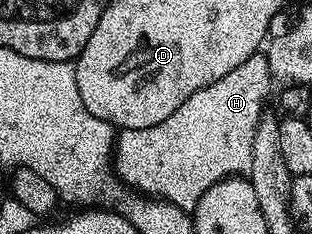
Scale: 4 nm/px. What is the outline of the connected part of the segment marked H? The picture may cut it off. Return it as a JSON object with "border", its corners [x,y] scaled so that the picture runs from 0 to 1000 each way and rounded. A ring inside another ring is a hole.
{"border":[[[827,226],[792,244],[779,278],[740,295],[728,329],[612,397],[612,415],[599,415],[599,432],[587,432],[587,449],[574,449],[548,500],[535,500],[535,517],[484,534],[484,551],[388,560],[372,581],[369,641],[356,667],[378,769],[455,838],[516,850],[526,868],[615,906],[638,850],[696,778],[737,752],[769,752],[804,722],[821,538],[856,457],[849,419],[862,406],[862,368],[878,368],[878,355],[859,231]]]}

